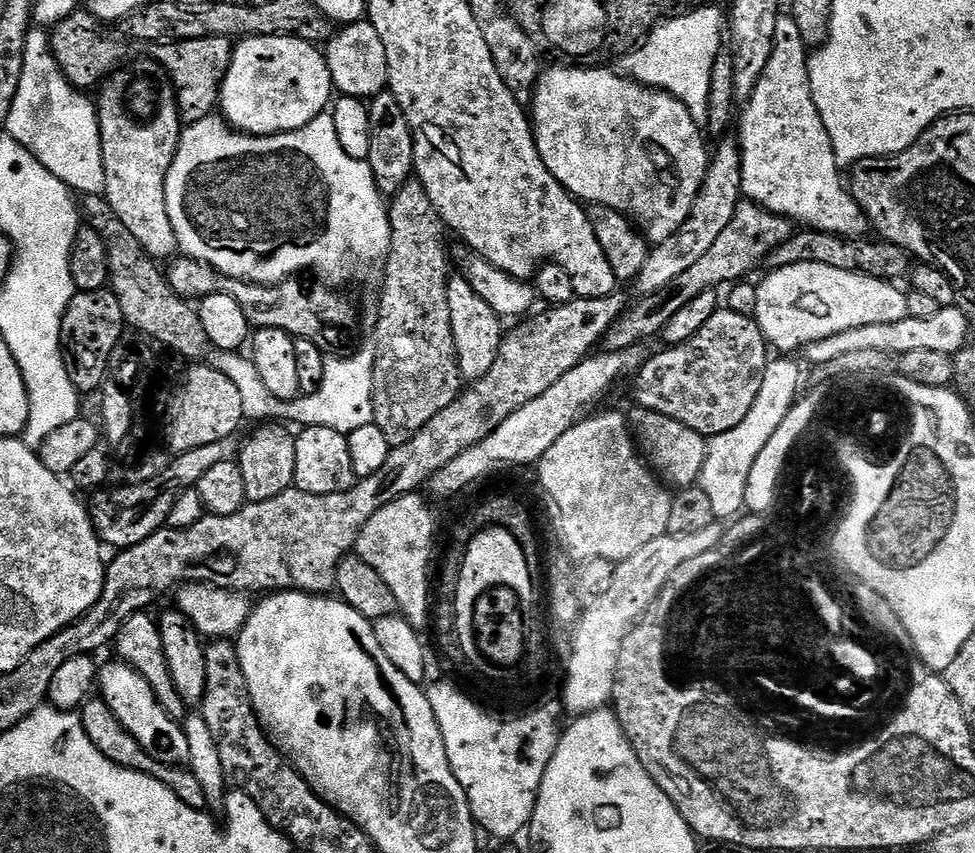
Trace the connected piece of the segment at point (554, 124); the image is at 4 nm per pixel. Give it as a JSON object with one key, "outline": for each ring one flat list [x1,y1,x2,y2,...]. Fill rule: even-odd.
{"outline":[[560,67,564,68,552,68,549,72,548,69,541,71,540,78,536,81,534,89,536,97,532,100,532,108,530,104,530,123,536,137,538,154,546,166,546,170,550,170,550,174,554,174,557,182,577,201,583,202,588,206,609,208,615,212,622,213,636,225,645,240,656,246,663,245,665,241,669,241,672,236,677,235,687,225,687,216,691,212,691,207,694,206,695,196,703,184,703,179,706,178,710,152,708,148,707,150,704,149,704,140,700,137,699,130,701,127,697,124,697,121,692,119,690,110,686,107,684,101,677,98,677,96,671,96,669,92,662,92,658,88,650,88,643,84,638,84,635,80,621,74,619,71,616,71,617,73,611,72,611,67]]}

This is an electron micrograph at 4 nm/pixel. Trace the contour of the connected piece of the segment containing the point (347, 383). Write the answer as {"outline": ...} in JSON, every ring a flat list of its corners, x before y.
{"outline":[[356,356,345,364,325,363,320,389,285,403,283,408,285,421,293,420,304,428,329,428,347,434,358,430,358,426,373,423,372,360]]}

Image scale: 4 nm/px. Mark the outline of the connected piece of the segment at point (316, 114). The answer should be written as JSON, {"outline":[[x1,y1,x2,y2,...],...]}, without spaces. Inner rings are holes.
{"outline":[[251,36,233,47,232,61,220,88,218,101,219,111,224,111,223,119,233,129,249,136,277,136,279,132,297,132,311,120,319,120,325,115,334,96,327,63,296,64,296,48,298,42,292,36]]}

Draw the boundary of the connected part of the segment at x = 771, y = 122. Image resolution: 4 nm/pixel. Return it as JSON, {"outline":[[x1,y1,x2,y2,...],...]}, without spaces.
{"outline":[[781,14,776,17,776,29,774,30,774,38,772,39,772,53,766,62,766,68,762,70,762,74,754,86,752,95,747,97,745,104,748,105,745,106,744,112,742,108,742,111,738,116,738,126,740,124,738,141,741,158,741,193,743,193,751,203,759,204,760,207,766,209,767,212,785,216,787,220,791,220,797,225,803,226,805,229,823,230,840,234,847,229,844,227,847,226,848,220,842,213,836,212,836,204,834,201,828,200,828,196,835,194,836,187,840,184,840,172,842,172,842,168,841,165,836,163,836,155,834,154,834,150,830,147,830,134,822,122,818,106,814,106,814,98,812,97,812,91,810,90,810,78,808,77,810,48,807,48,807,46,804,45,804,36,806,37,805,29,801,28,800,23,798,23,791,14]]}

